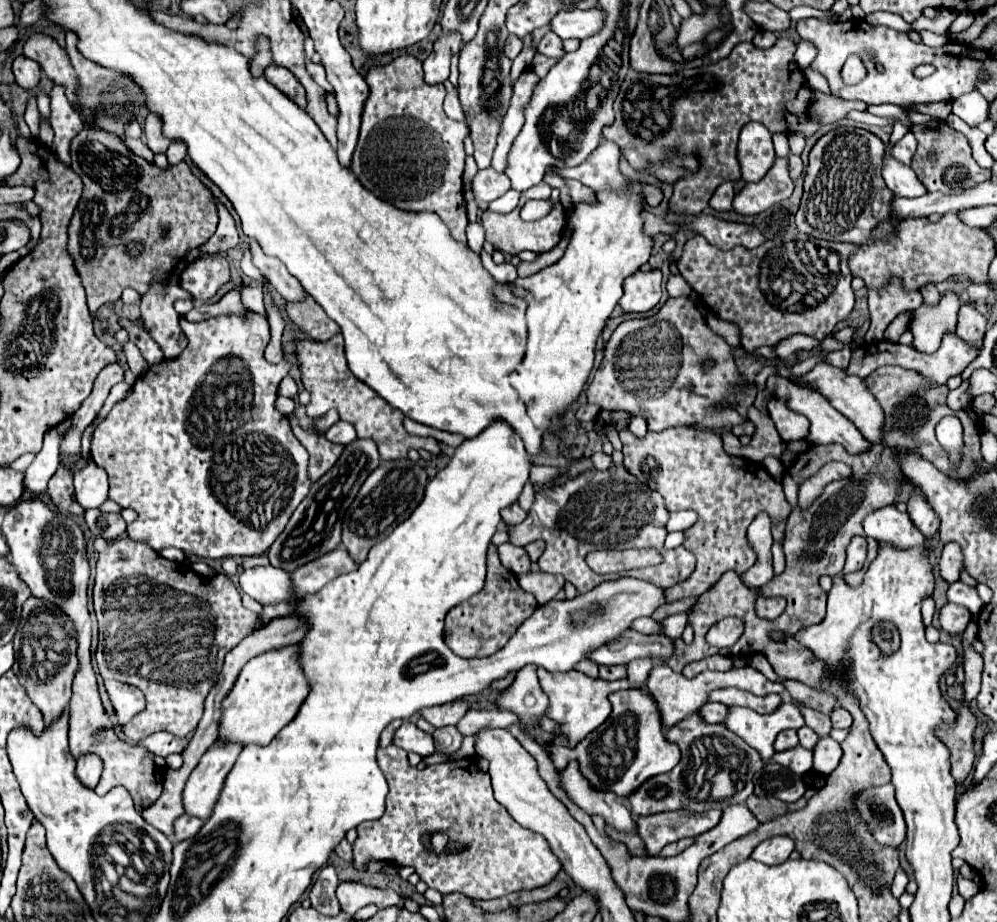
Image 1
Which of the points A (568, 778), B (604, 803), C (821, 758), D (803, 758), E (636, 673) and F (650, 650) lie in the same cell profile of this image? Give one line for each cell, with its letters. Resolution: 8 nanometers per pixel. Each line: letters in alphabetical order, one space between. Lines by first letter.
A B
C
D
E
F

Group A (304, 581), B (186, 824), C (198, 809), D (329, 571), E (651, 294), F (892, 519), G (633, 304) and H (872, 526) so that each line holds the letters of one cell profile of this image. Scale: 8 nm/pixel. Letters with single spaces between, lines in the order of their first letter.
A D
B
C
E G
F H

